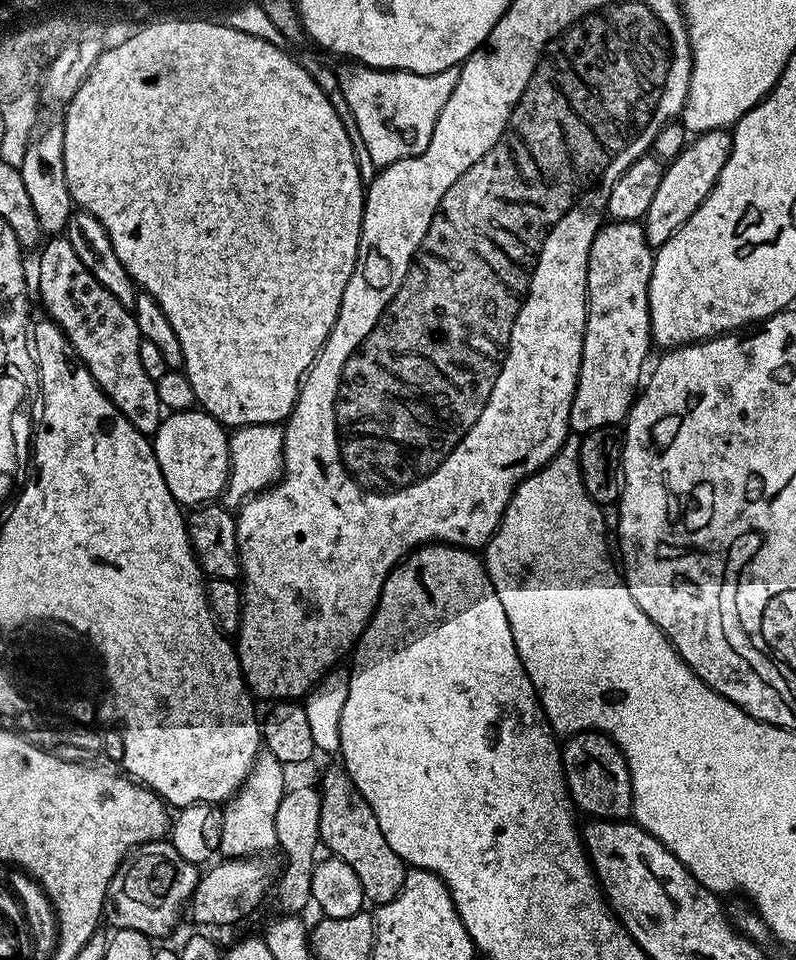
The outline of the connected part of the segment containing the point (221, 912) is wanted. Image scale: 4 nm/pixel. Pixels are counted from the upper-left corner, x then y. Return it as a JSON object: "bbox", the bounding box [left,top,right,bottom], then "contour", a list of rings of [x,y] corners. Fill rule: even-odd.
{"bbox":[190,858,274,924],"contour":[[[224,858],[213,866],[209,872],[205,871],[201,875],[198,886],[194,890],[190,901],[190,916],[200,924],[236,924],[239,920],[244,920],[260,903],[264,900],[264,895],[269,895],[274,884],[274,872],[264,858]]]}

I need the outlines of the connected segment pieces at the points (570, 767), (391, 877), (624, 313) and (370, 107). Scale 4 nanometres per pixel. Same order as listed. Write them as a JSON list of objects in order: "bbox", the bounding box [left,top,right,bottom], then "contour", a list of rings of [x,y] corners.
[{"bbox":[562,730,632,820],"contour":[[[585,730],[563,745],[562,759],[568,793],[581,813],[589,812],[589,817],[598,820],[628,820],[632,816],[632,776],[628,773],[628,760],[613,740],[603,732]]]},{"bbox":[319,766,406,906],"contour":[[[336,766],[324,776],[324,788],[319,789],[320,801],[322,802],[322,818],[320,819],[320,843],[326,849],[329,848],[331,855],[337,860],[346,862],[354,874],[358,874],[358,882],[362,882],[365,901],[379,906],[390,902],[404,889],[404,877],[406,865],[402,857],[390,850],[390,842],[382,835],[382,826],[378,826],[378,818],[374,818],[374,810],[370,810],[370,802],[362,798],[362,794],[354,786],[354,782],[344,771],[343,767]]]},{"bbox":[568,221,654,433],"contour":[[[637,221],[601,223],[594,234],[594,242],[590,242],[586,274],[588,313],[580,355],[580,377],[568,419],[573,433],[620,426],[628,418],[649,363],[648,351],[654,348],[648,297],[653,259],[653,245],[648,243],[643,223]]]},{"bbox":[336,62,458,170],"contour":[[[344,62],[336,72],[336,84],[340,87],[340,96],[344,99],[343,107],[348,107],[347,115],[352,115],[351,123],[354,125],[355,135],[360,135],[359,143],[362,152],[368,155],[368,160],[373,164],[373,169],[379,170],[387,164],[405,160],[411,156],[422,154],[426,146],[430,146],[430,138],[434,134],[434,126],[438,114],[442,114],[442,106],[446,106],[450,94],[454,94],[454,86],[458,75],[456,68],[447,68],[429,76],[417,72],[398,72],[387,68],[370,68],[366,64]]]}]

